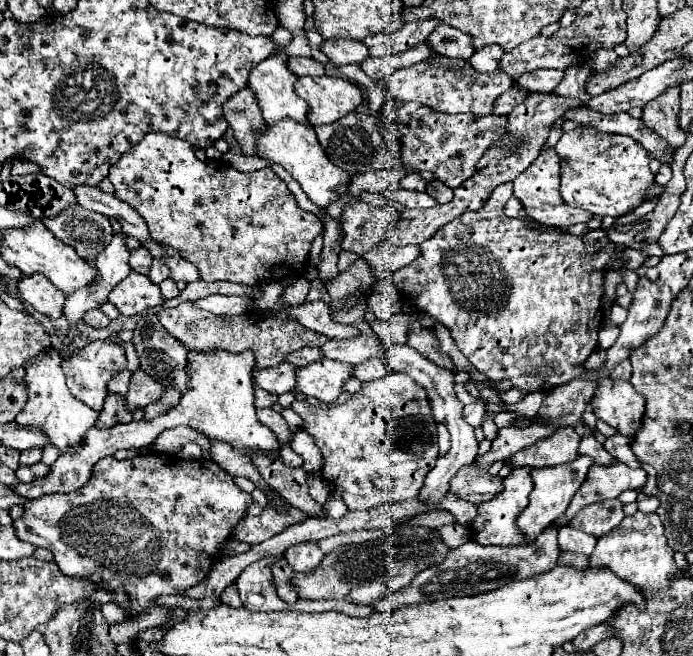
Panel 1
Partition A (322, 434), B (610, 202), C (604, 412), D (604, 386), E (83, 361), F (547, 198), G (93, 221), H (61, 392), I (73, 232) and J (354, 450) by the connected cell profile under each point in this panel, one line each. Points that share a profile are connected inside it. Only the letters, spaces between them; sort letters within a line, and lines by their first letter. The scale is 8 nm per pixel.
A J
B
C D
E
F
G I
H

